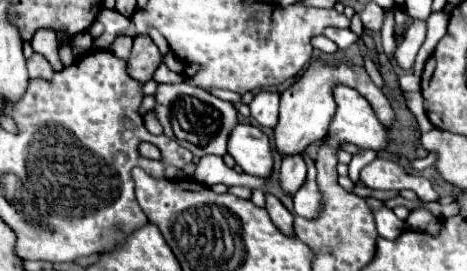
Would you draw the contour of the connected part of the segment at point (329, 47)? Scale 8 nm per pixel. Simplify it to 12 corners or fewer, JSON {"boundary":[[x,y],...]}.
{"boundary":[[314,36],[312,46],[334,54],[338,46],[326,36]]}

